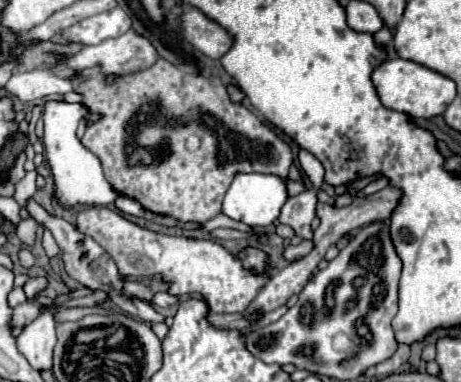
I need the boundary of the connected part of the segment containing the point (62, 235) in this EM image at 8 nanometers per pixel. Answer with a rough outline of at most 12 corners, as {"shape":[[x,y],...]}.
{"shape":[[33,198],[25,210],[51,230],[65,272],[109,292],[125,314],[163,322],[143,300],[121,294],[115,262],[93,238],[49,216]]}

